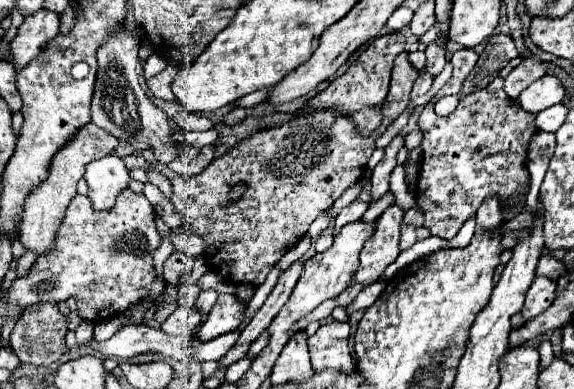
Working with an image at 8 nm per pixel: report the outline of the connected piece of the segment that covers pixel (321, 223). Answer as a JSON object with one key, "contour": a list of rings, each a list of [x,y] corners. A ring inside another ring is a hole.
{"contour":[[[324,213],[324,215],[320,215],[312,225],[310,225],[310,229],[308,229],[308,233],[306,233],[306,237],[310,237],[312,241],[324,231],[328,227],[328,215]]]}

